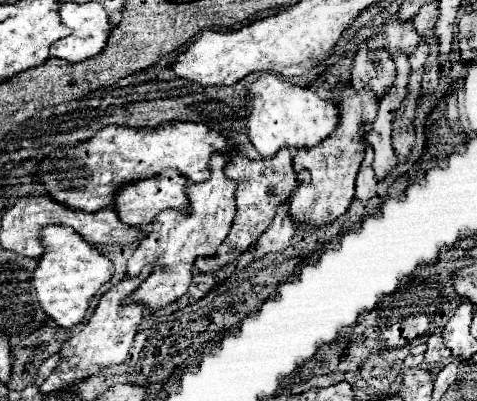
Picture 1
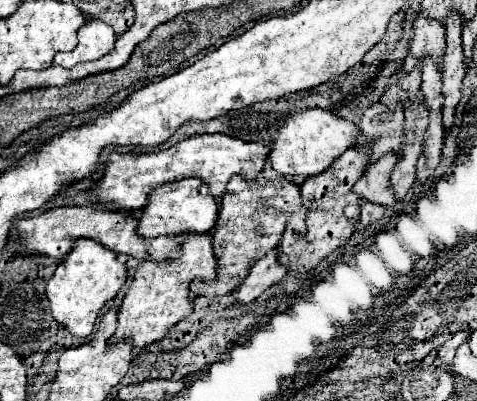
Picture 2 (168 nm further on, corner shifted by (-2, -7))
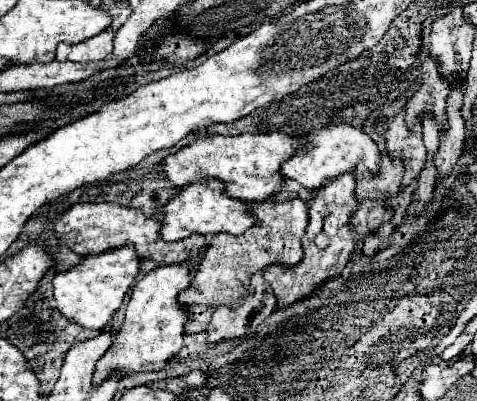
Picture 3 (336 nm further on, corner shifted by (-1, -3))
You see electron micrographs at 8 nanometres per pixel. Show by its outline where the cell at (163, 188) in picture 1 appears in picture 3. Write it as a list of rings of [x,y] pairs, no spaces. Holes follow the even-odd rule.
[[[211,178],[201,184],[189,184],[179,190],[179,194],[165,204],[165,220],[163,220],[163,230],[161,238],[167,242],[177,242],[183,240],[191,234],[203,234],[203,236],[213,236],[219,232],[229,232],[229,234],[243,234],[247,228],[251,228],[257,220],[249,212],[249,204],[237,198],[231,198],[225,192],[225,184],[221,180]]]

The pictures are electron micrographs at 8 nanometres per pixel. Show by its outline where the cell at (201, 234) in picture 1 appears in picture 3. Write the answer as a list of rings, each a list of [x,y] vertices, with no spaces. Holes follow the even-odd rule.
[[[171,264],[161,266],[149,274],[145,274],[127,304],[127,314],[123,328],[113,336],[111,348],[95,366],[93,384],[105,382],[113,372],[121,374],[135,374],[135,372],[159,372],[165,364],[181,350],[187,312],[177,302],[181,290],[189,288],[191,284],[191,268],[189,264]]]

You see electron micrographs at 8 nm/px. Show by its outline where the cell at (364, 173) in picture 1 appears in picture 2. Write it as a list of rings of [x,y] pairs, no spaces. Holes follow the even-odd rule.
[[[362,200],[362,214],[360,214],[360,220],[358,220],[358,228],[364,230],[368,224],[380,220],[382,214],[384,214],[384,206],[368,202],[368,200]]]

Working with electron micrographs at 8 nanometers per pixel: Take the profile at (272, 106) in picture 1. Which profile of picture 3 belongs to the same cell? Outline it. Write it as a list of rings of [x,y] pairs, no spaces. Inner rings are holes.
[[[353,126],[319,128],[317,132],[307,134],[303,140],[305,140],[305,150],[299,152],[297,156],[289,158],[283,164],[281,172],[285,178],[297,180],[307,190],[319,190],[327,182],[331,182],[347,172],[353,172],[359,162],[363,162],[369,172],[373,172],[373,174],[379,172],[379,160],[381,160],[379,148],[363,130],[357,130]]]

